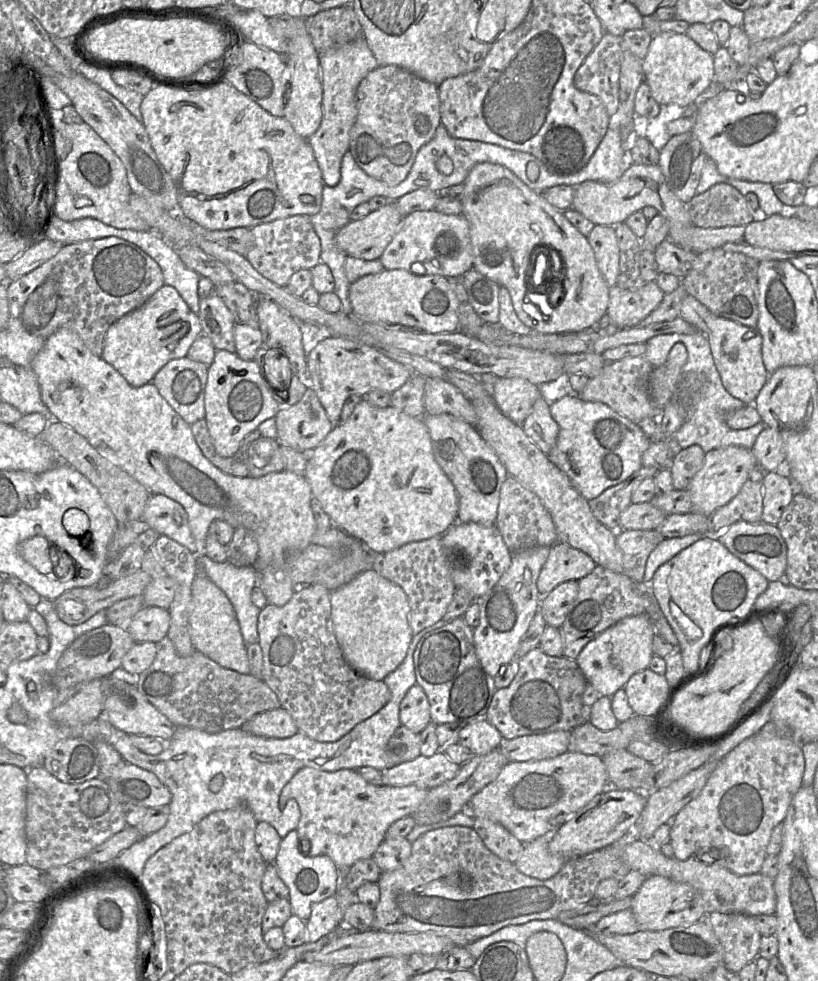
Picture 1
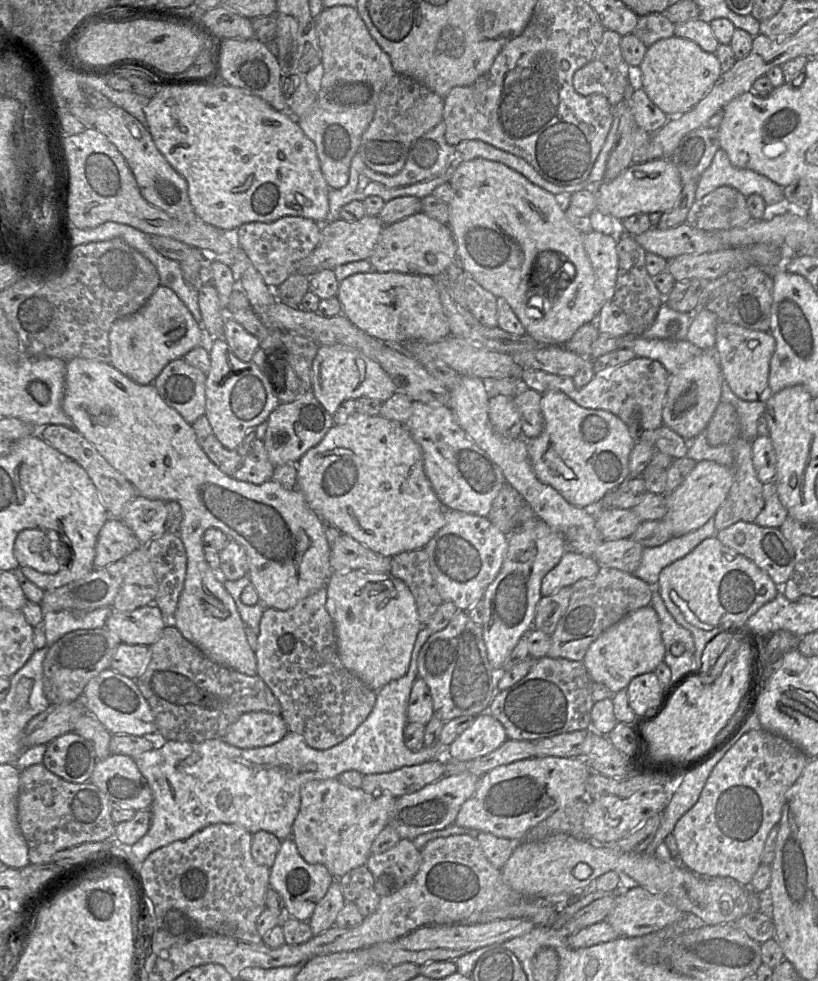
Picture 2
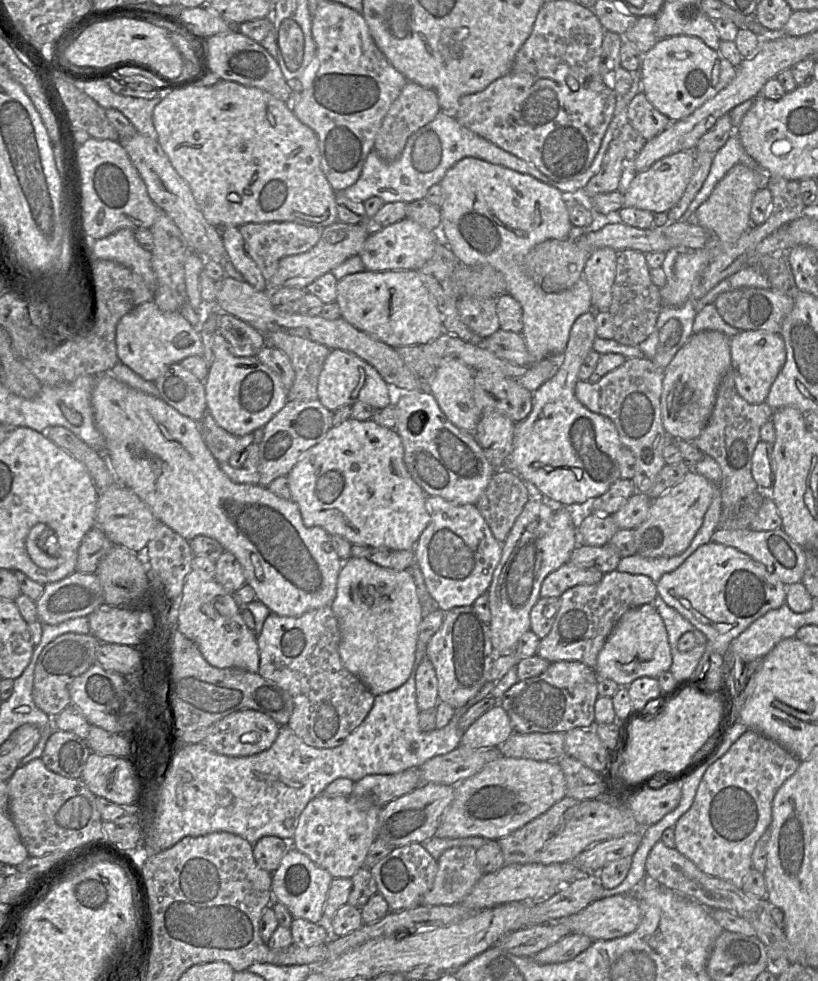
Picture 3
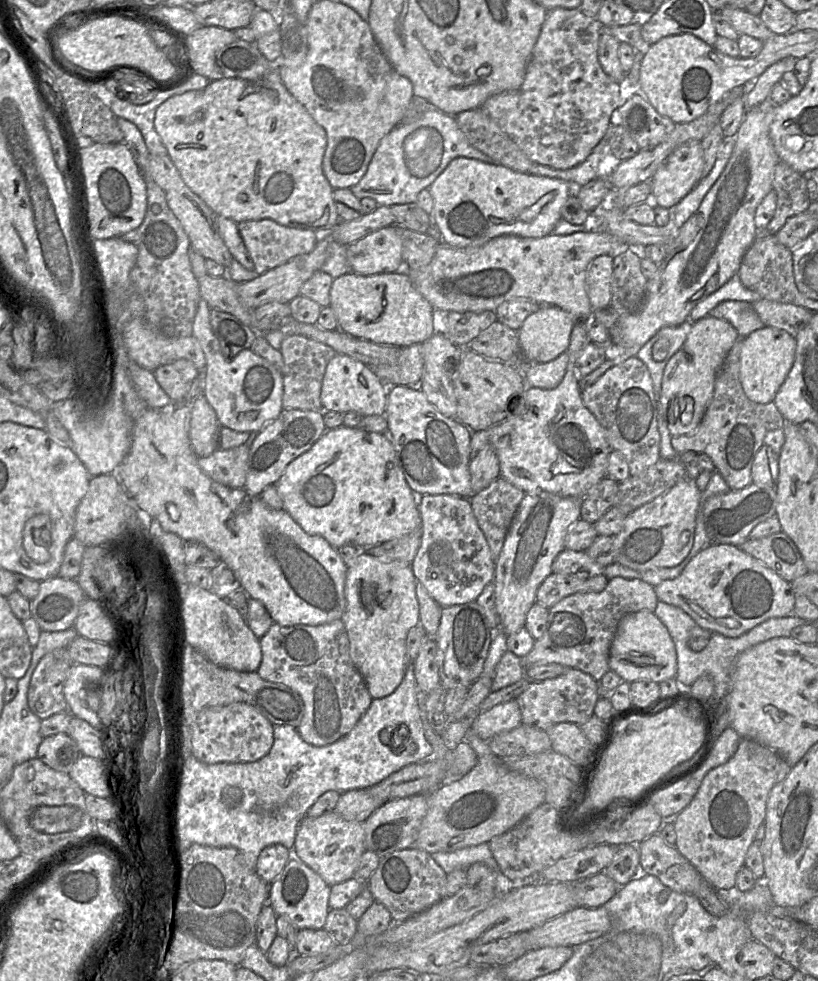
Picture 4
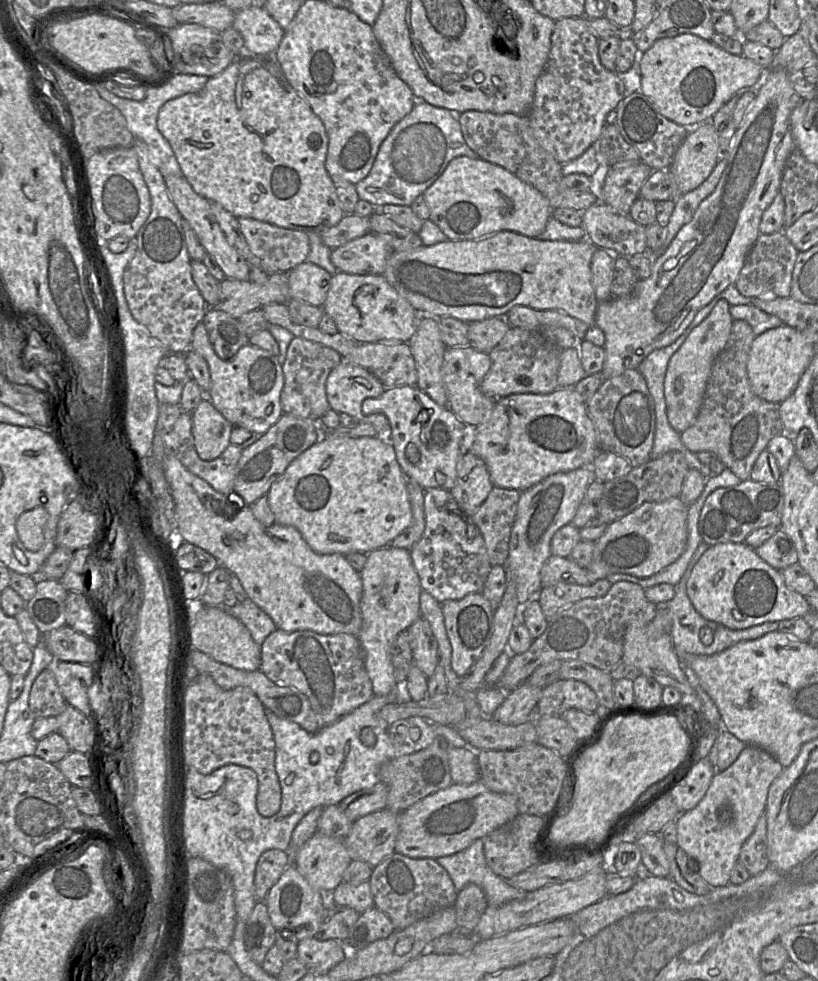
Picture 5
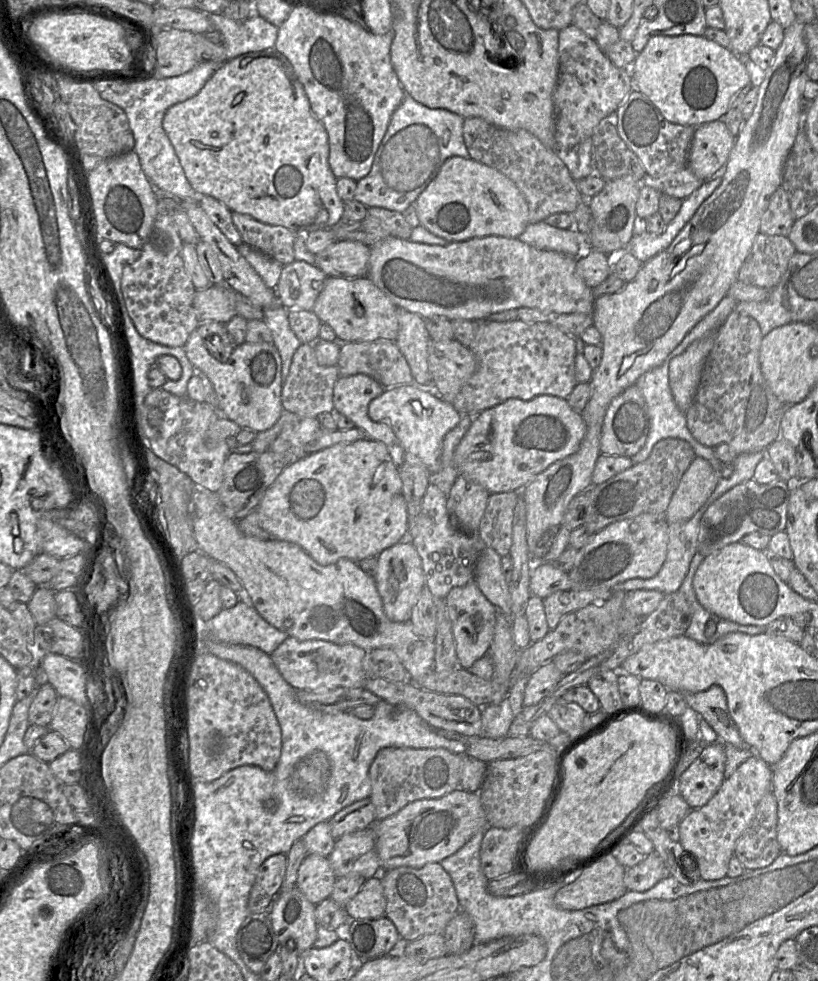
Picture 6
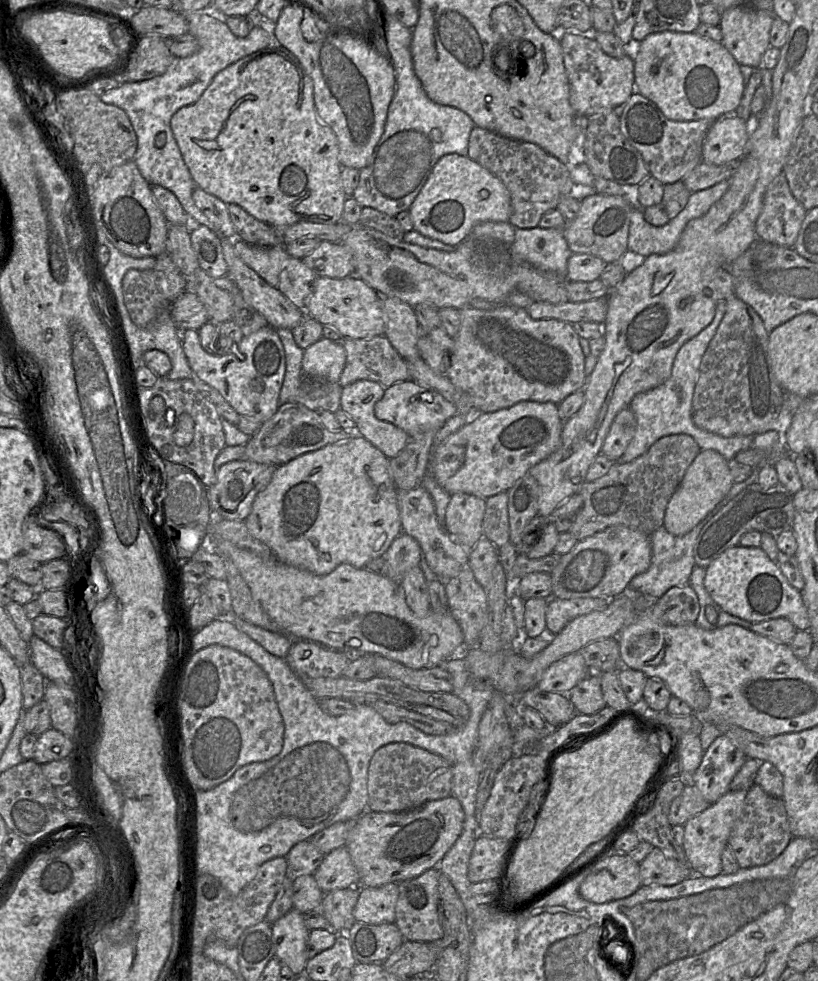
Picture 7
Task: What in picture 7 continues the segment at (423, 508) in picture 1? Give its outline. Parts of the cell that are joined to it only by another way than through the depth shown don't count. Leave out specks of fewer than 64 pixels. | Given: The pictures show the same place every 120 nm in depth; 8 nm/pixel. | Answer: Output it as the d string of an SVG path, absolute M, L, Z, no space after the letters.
M360 435L327 445L278 466L270 483L260 491L244 520L249 533L272 551L281 563L326 575L342 563L356 568L382 557L403 532L397 501L397 487L392 479L388 459Z

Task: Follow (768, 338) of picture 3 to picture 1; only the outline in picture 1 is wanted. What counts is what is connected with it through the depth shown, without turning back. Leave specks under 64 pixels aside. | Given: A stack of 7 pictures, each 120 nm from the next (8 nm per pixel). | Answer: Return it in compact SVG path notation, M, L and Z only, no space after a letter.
M690 294L682 300L680 316L709 339L714 363L725 389L745 404L753 404L769 376L762 359L763 338L758 328L716 316Z

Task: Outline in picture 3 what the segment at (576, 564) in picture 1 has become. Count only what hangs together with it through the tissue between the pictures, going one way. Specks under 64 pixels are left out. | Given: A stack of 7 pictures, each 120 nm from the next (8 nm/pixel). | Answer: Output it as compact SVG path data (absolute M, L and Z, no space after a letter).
M568 561L544 579L540 597L561 597L566 590L574 586L600 582L603 575L599 570L580 568Z

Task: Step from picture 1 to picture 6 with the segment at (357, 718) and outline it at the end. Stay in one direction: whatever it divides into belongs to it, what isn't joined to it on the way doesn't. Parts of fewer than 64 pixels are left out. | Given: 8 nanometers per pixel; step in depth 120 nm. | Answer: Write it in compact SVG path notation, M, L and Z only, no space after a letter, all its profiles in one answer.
M287 637L270 655L284 680L295 690L363 688L367 676L362 662L366 651L351 645L337 645L324 640L300 641Z

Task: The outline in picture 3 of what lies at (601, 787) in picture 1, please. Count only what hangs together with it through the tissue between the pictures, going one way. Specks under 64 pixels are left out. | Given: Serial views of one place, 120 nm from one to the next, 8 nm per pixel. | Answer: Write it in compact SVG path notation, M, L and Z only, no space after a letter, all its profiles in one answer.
M500 757L488 763L477 774L454 786L454 798L444 810L434 836L439 838L481 836L488 840L498 840L545 813L564 797L566 797L566 780L557 761Z

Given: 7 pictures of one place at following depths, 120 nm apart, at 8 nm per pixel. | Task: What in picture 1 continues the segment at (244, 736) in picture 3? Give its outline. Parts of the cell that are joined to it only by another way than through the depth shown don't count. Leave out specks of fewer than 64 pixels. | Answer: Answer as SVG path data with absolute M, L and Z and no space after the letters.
M283 707L259 713L241 728L251 734L269 738L289 738L299 732L292 716Z

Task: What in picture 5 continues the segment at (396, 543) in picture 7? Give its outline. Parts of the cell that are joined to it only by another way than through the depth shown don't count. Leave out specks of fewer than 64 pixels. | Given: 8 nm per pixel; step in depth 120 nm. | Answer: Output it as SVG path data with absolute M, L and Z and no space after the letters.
M391 545L368 553L365 566L359 574L363 588L360 601L362 626L357 638L374 696L384 696L394 691L397 686L391 659L391 647L397 635L407 630L421 617L422 588L410 551Z

